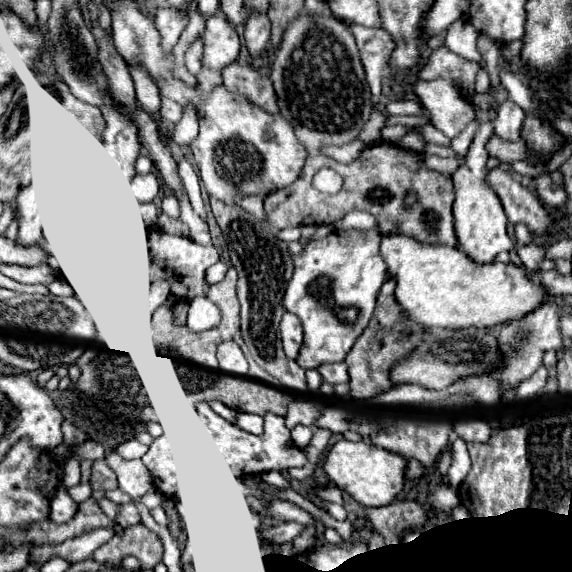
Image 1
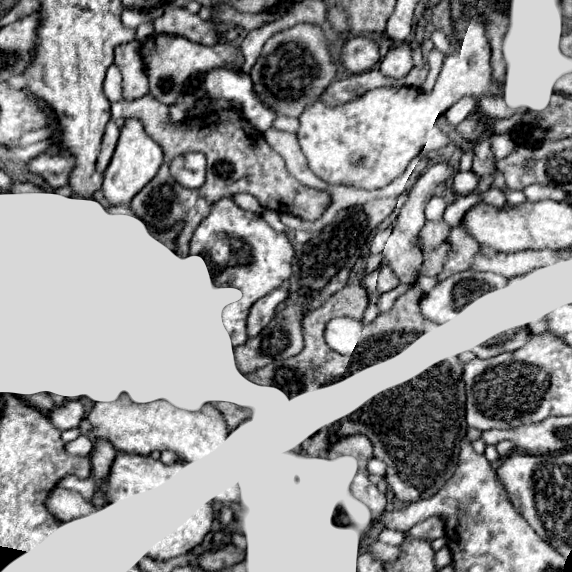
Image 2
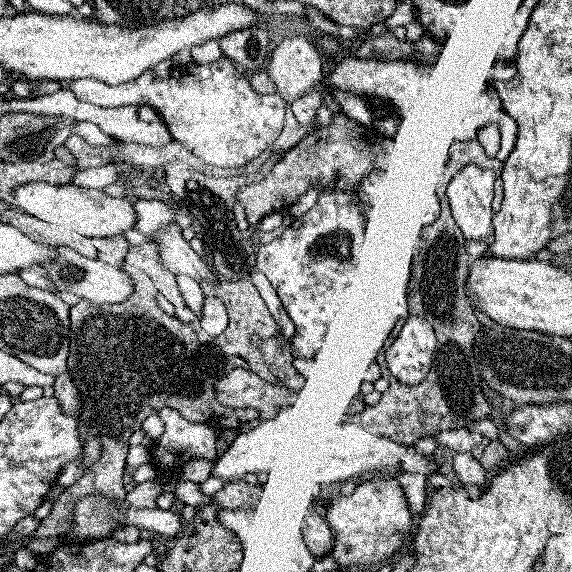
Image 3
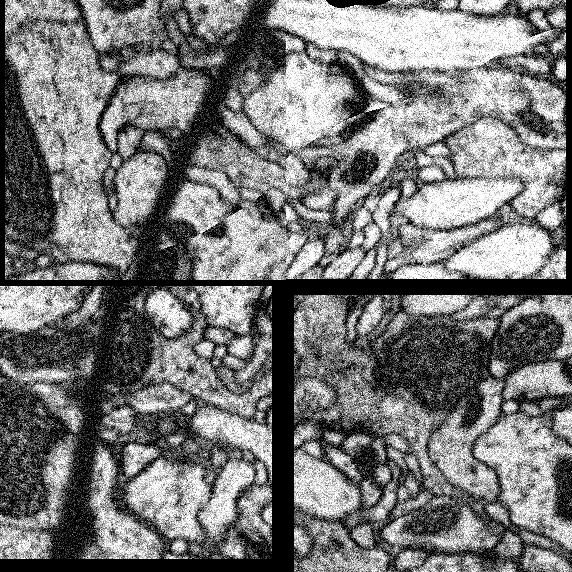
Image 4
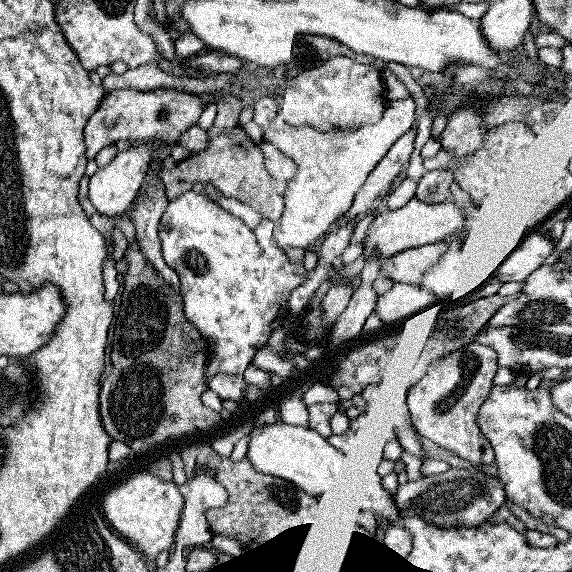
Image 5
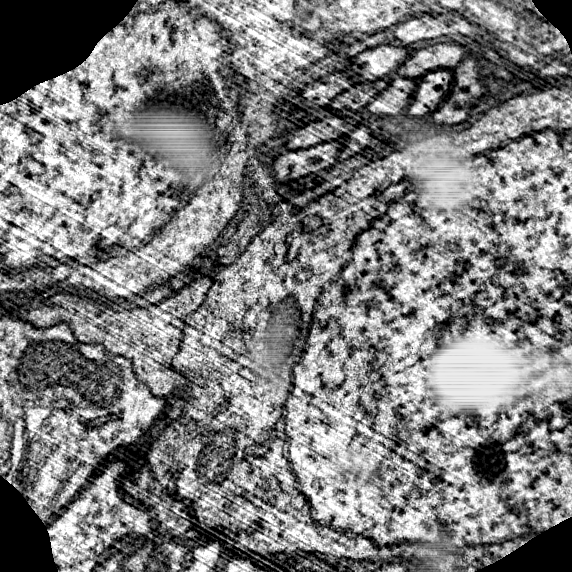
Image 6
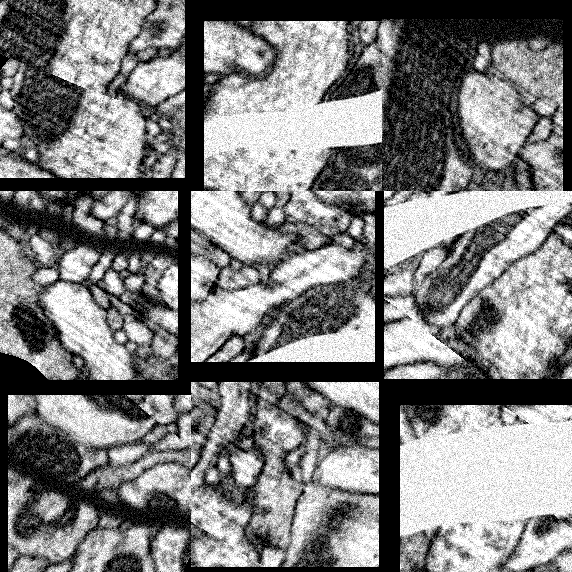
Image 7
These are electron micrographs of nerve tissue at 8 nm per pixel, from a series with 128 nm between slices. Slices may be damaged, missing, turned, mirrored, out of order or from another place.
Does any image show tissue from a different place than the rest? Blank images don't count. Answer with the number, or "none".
6

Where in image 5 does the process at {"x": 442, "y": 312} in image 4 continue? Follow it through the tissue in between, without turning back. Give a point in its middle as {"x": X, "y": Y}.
{"x": 405, "y": 303}

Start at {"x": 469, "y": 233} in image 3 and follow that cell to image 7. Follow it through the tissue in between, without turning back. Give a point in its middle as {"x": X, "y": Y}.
{"x": 151, "y": 83}

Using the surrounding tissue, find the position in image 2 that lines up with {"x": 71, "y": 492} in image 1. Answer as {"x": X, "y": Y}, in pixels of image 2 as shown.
{"x": 445, "y": 550}

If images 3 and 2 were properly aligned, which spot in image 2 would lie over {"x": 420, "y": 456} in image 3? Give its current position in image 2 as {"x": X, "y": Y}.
{"x": 130, "y": 408}

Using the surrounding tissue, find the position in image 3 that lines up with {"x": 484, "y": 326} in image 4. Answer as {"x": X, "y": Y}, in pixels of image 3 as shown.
{"x": 68, "y": 314}

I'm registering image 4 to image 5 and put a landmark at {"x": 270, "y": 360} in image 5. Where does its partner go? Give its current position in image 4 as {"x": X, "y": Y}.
{"x": 252, "y": 338}

